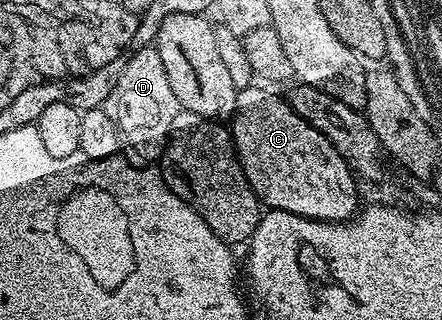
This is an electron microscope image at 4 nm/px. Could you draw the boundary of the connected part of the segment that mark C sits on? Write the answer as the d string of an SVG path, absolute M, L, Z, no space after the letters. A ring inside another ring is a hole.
M249 87L237 92L236 111L230 118L230 132L232 141L236 144L236 154L256 196L268 209L290 211L299 217L309 217L312 221L339 223L349 220L357 212L358 204L356 205L357 178L348 162L332 146L330 139L323 137L292 110L287 100L279 101L274 94L256 88Z

